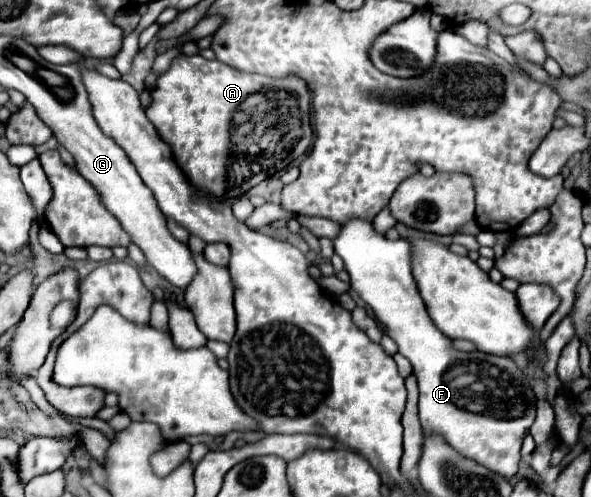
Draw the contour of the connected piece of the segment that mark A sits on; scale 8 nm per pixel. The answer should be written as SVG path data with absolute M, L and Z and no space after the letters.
M179 55L173 59L167 73L157 79L157 89L151 91L153 103L147 109L147 119L159 131L159 137L171 147L173 159L187 175L193 187L215 199L237 199L261 181L273 177L301 157L313 143L309 121L311 95L307 85L297 77L271 79L235 71L221 61L207 61L201 55Z

